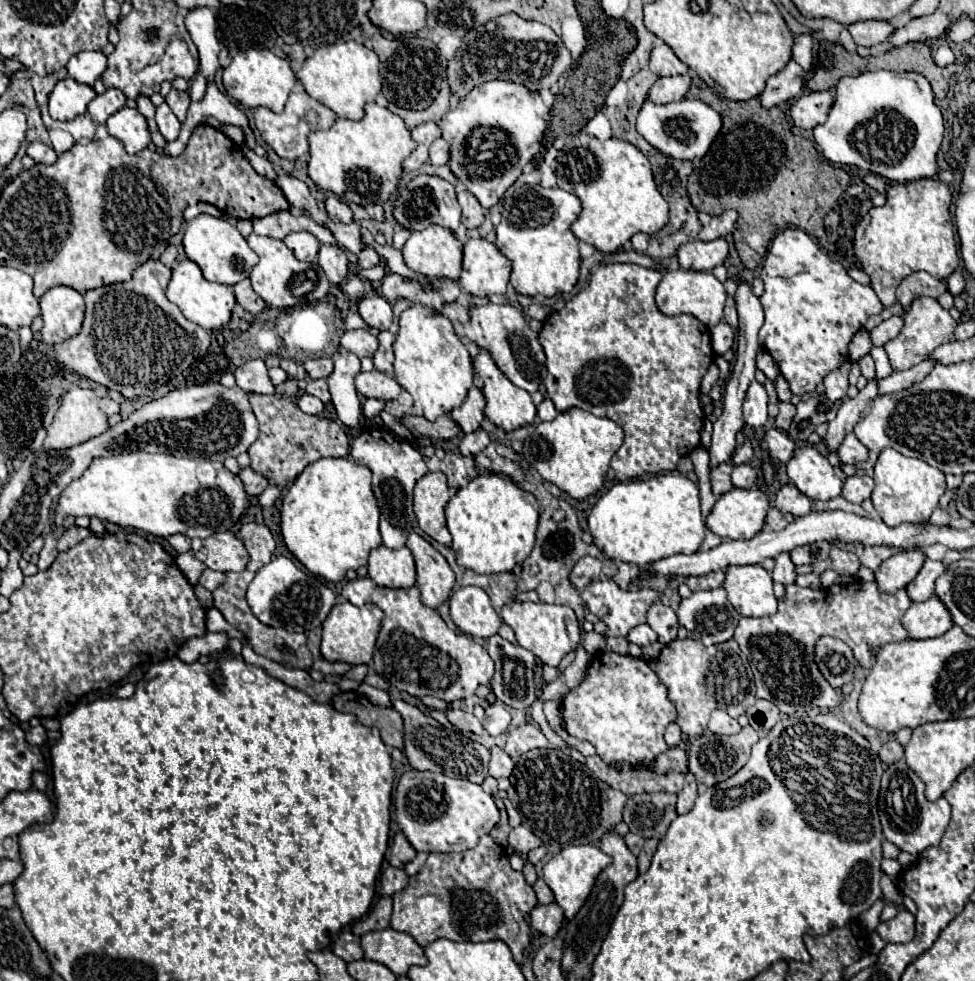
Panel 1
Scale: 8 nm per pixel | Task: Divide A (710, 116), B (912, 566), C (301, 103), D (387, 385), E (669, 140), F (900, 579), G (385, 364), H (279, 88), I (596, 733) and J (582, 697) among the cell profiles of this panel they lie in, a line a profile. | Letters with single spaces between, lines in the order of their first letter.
A E
B F
C
D
G
H
I J

